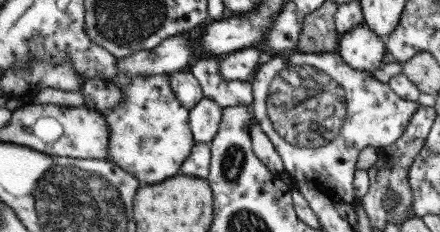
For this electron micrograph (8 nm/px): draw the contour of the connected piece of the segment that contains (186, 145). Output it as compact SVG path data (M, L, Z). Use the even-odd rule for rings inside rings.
M120 73L115 81L109 80L123 92L124 101L120 103L118 108L114 108L114 110L105 108L100 113L104 120L108 120L108 129L110 129L107 160L132 174L141 184L156 184L179 175L180 168L190 156L195 141L189 124L189 111L176 98L175 90L171 87L169 74L130 76Z

